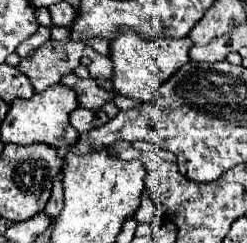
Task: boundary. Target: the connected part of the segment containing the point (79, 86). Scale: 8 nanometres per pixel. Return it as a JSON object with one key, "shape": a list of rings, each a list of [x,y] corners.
{"shape":[[[74,72],[62,76],[60,84],[72,88],[78,94],[78,102],[80,102],[82,108],[102,108],[106,102],[112,102],[114,96],[116,96],[112,90],[100,88],[96,84],[96,80],[92,80],[92,78],[82,80]]]}

